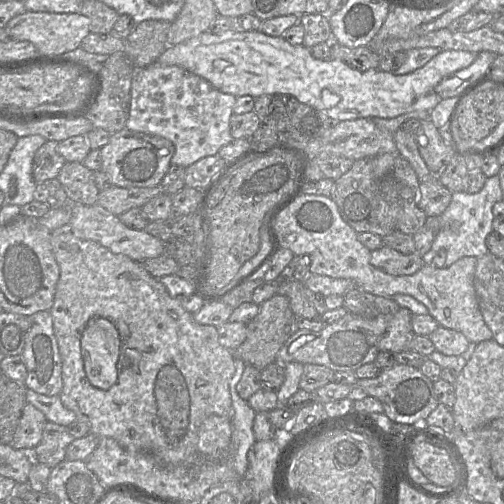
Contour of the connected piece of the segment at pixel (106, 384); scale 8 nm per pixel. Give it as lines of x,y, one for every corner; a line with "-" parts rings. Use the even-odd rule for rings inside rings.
95,317
88,321
81,336
84,370
91,384
108,390
117,382
120,335
108,319

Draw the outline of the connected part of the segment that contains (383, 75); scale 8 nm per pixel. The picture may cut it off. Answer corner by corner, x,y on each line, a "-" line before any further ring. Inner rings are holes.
210,31
167,47
156,63
176,65
209,82
215,89
235,97
249,95
283,94
325,113
333,122
357,118
395,118
401,114
420,110
432,111
442,98
435,92
437,84
445,77
470,66
477,54
462,50
444,50
433,57
423,67
403,75
384,72
380,69
357,70
340,60
319,60
312,56
310,49
302,45
292,45
282,36
272,37
261,31
226,31
214,34

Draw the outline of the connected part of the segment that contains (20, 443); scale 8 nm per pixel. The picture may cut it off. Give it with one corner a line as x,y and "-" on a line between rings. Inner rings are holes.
27,403
23,408
11,446
22,451
33,451
42,438
46,423
45,415
35,406

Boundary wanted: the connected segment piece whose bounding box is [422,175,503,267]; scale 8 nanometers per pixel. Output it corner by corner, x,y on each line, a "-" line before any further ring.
498,175
487,177
483,188
477,193
470,194
465,191
452,193
449,206
440,215
440,230
434,238
431,249
422,257
424,264
432,265
432,259
440,250
446,251
445,267
449,267
454,262
465,256
481,257
482,255
488,253
489,250
486,245
486,238
493,231
492,223
495,218
493,214
493,206
496,202
502,199
503,193

